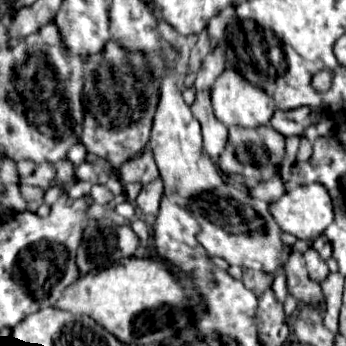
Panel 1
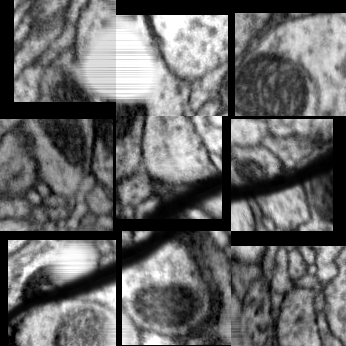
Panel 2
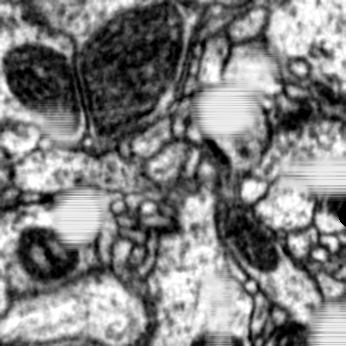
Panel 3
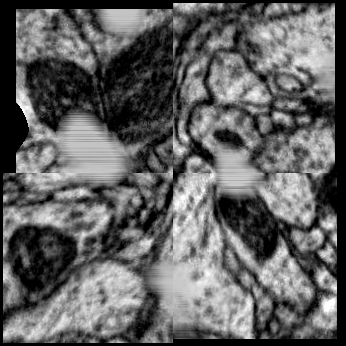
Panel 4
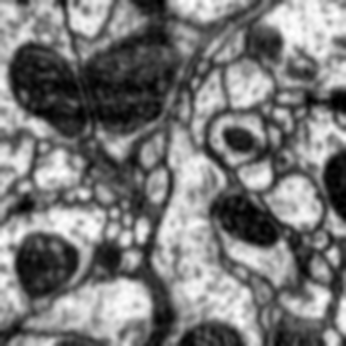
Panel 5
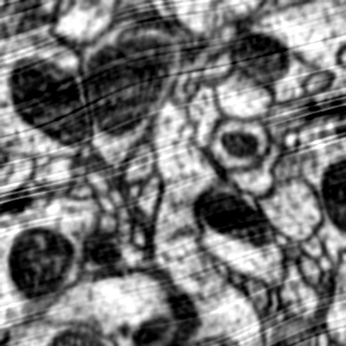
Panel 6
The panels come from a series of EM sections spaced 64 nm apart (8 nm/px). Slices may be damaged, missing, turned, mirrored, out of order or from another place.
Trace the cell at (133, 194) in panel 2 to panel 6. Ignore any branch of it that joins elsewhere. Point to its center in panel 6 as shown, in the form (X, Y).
(141, 166)

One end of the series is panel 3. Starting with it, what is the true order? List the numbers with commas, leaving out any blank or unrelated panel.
3, 4, 5, 6, 1, 2

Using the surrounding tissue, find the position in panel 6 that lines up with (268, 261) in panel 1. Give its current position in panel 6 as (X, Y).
(262, 262)

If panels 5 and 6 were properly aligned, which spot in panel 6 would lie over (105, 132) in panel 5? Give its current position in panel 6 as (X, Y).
(102, 134)

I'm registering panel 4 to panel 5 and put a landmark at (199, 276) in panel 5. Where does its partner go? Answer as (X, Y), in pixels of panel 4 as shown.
(196, 274)

